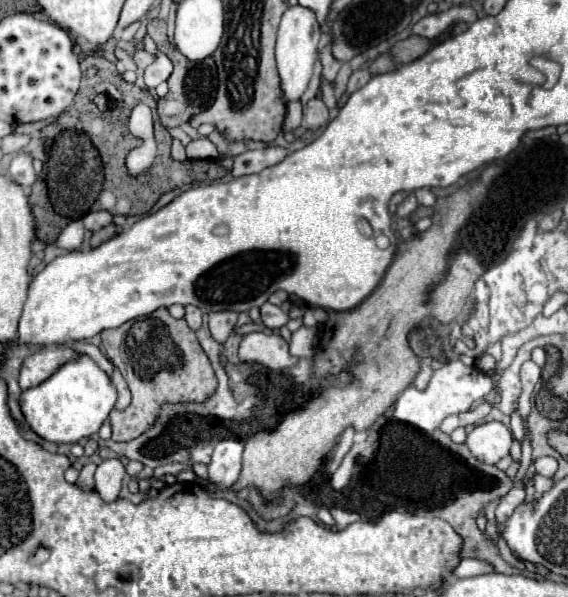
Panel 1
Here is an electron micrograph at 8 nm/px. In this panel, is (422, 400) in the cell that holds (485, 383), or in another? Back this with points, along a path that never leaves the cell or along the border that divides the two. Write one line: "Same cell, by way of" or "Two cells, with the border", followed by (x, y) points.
Same cell, by way of (432, 396)

